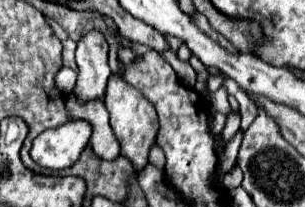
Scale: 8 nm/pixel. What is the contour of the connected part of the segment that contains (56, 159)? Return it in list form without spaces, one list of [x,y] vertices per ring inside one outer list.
[[[67,121],[55,129],[47,129],[33,141],[31,157],[41,167],[65,169],[77,161],[89,139],[91,125],[85,121]]]

